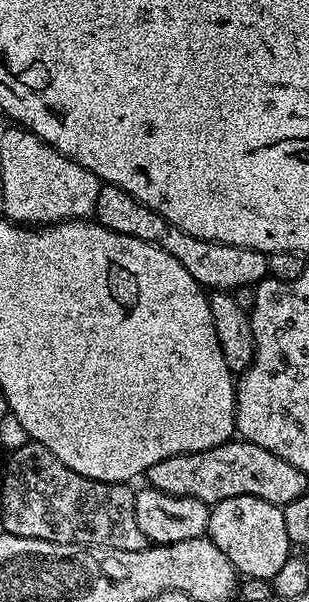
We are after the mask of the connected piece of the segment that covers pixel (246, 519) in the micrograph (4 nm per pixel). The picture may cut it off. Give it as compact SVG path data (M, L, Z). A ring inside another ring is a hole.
M252 496L225 498L214 504L206 535L217 546L217 550L229 558L240 577L252 576L263 582L270 582L293 552L291 539L285 530L282 507Z

